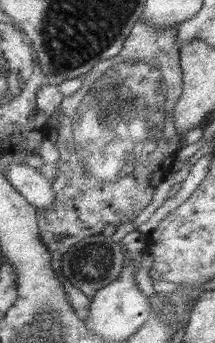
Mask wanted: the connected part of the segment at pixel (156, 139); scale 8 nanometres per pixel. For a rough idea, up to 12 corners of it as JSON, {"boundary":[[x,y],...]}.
{"boundary":[[134,22],[55,112],[41,242],[132,221],[177,158],[176,26]]}

